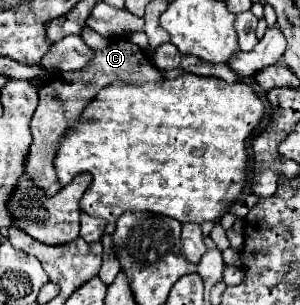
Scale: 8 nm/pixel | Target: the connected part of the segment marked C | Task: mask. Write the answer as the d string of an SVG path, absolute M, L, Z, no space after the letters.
M88 26L82 30L82 40L94 50L94 58L88 62L86 68L72 72L68 76L68 82L64 80L44 80L38 88L38 96L40 96L40 104L32 116L30 128L32 128L32 146L26 158L26 174L30 180L34 180L34 184L38 188L42 188L48 196L56 194L60 190L60 184L56 182L56 170L54 170L54 156L56 156L56 148L60 138L66 134L66 130L78 122L80 112L90 104L90 100L98 94L100 88L108 86L114 80L128 80L128 82L158 82L164 80L162 72L158 68L152 66L152 62L148 60L148 56L136 46L132 44L128 38L104 38L98 32L90 30Z

